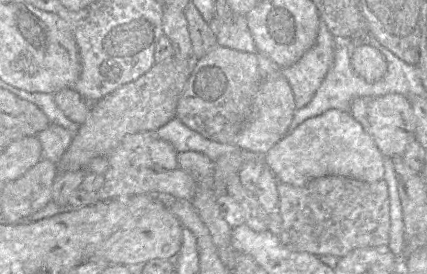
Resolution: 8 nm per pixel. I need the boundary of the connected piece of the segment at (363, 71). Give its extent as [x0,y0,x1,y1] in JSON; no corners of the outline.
[350,45,387,83]

